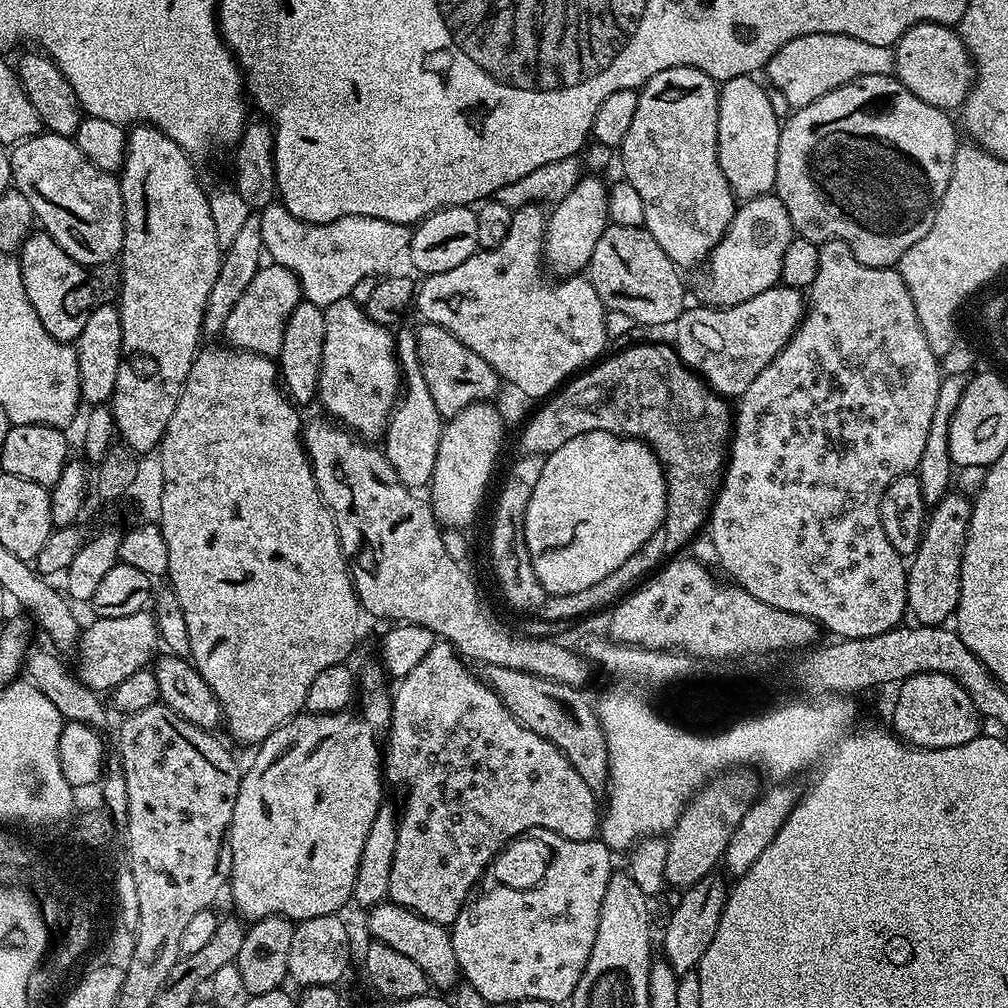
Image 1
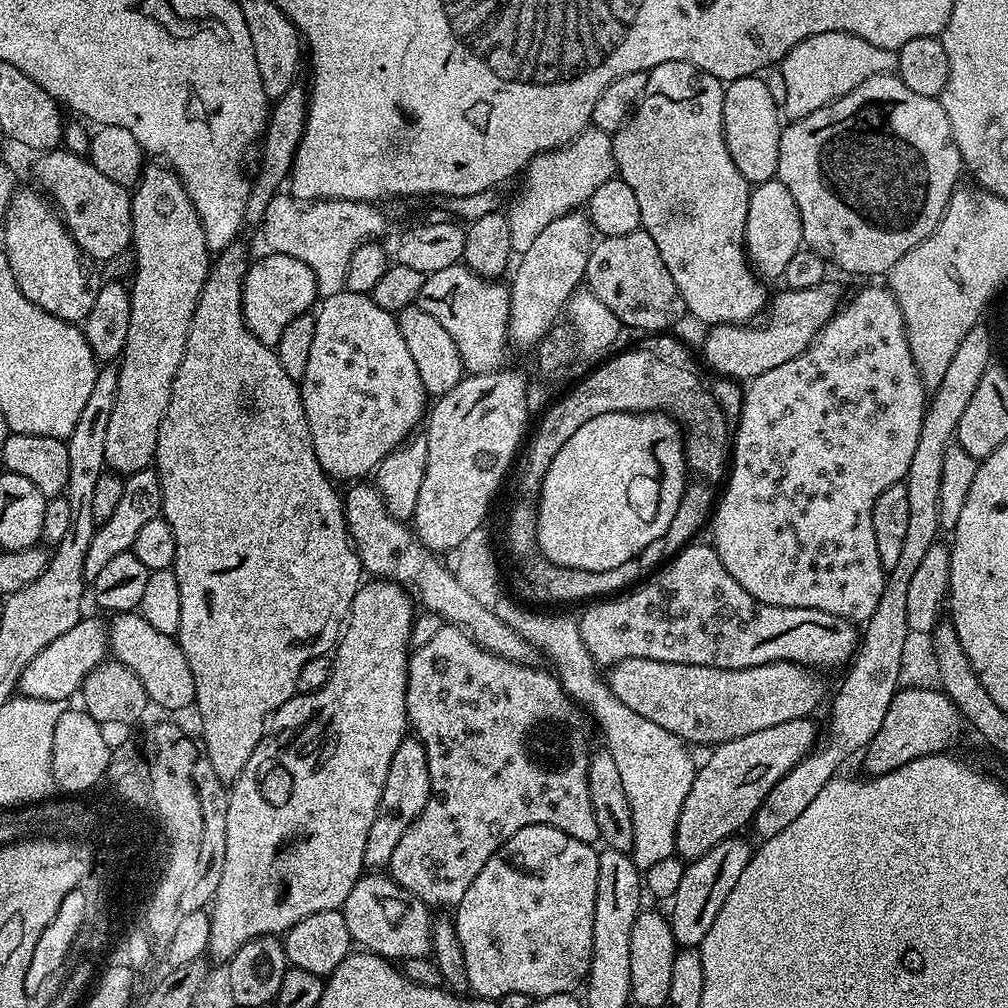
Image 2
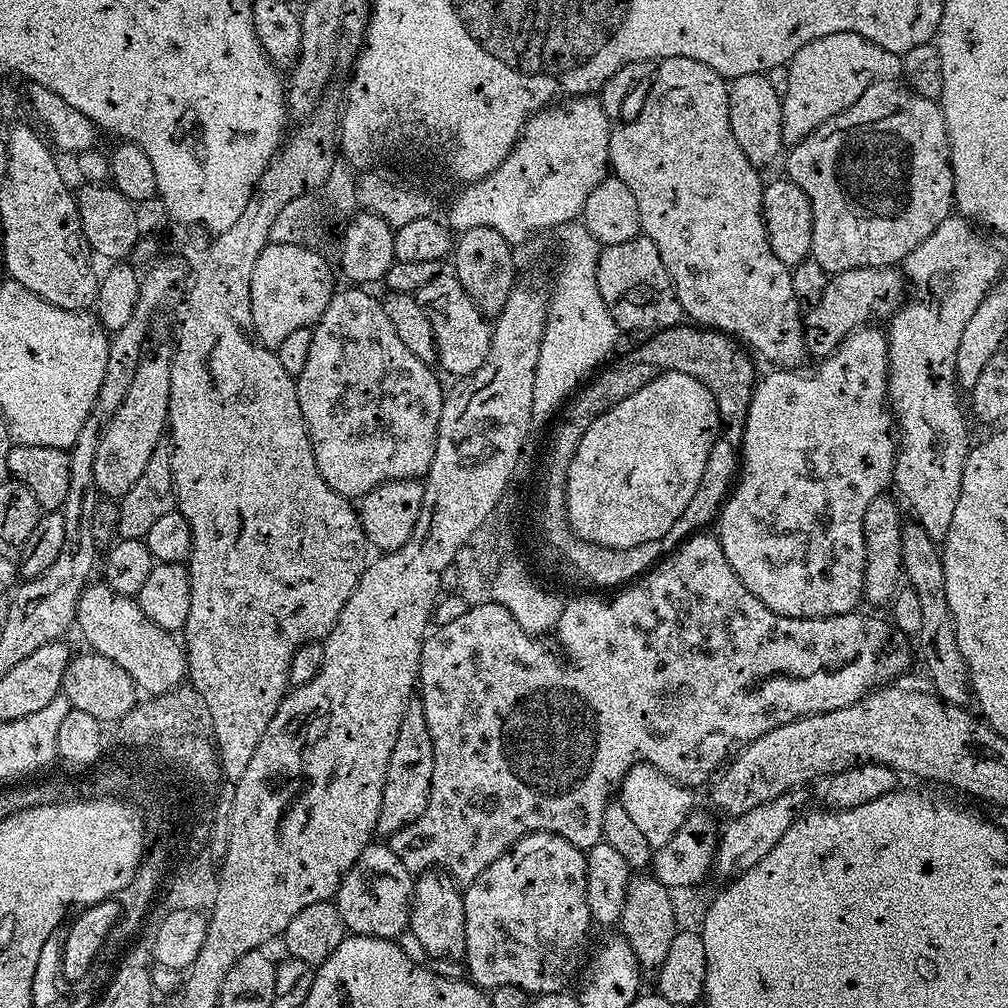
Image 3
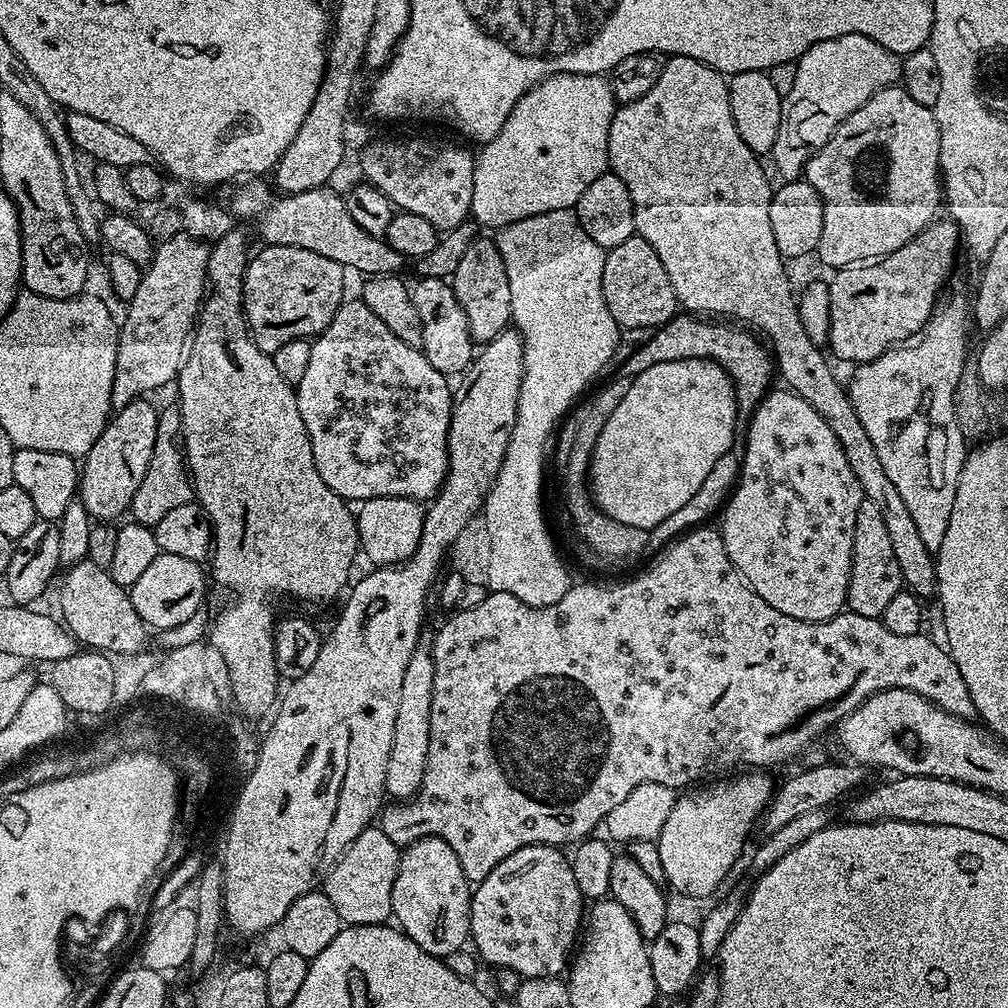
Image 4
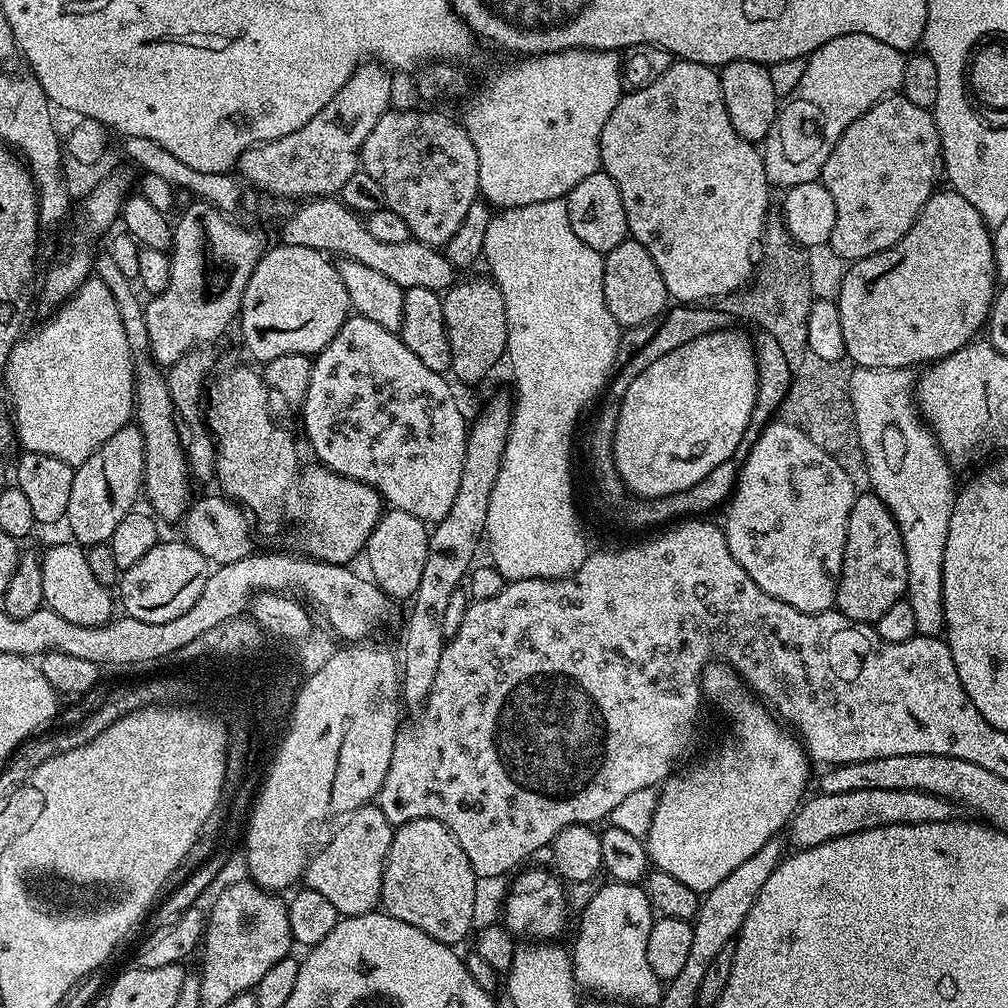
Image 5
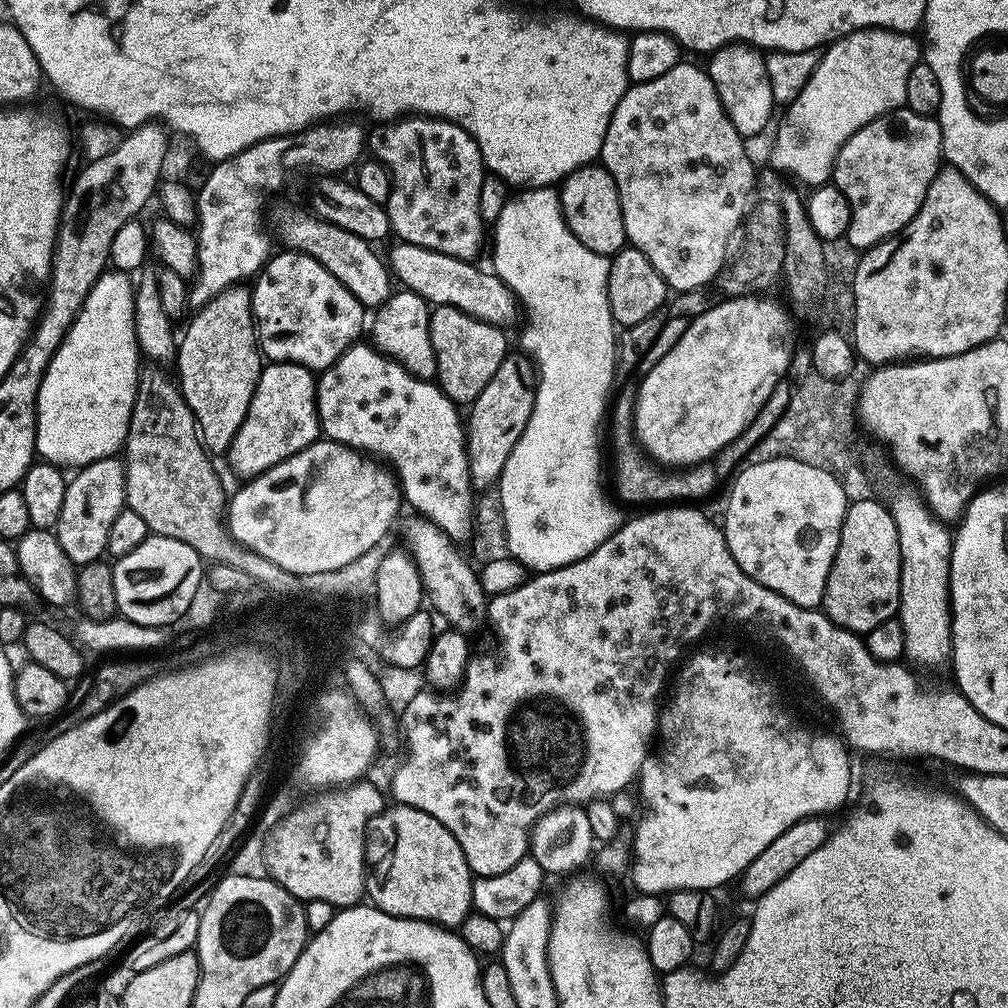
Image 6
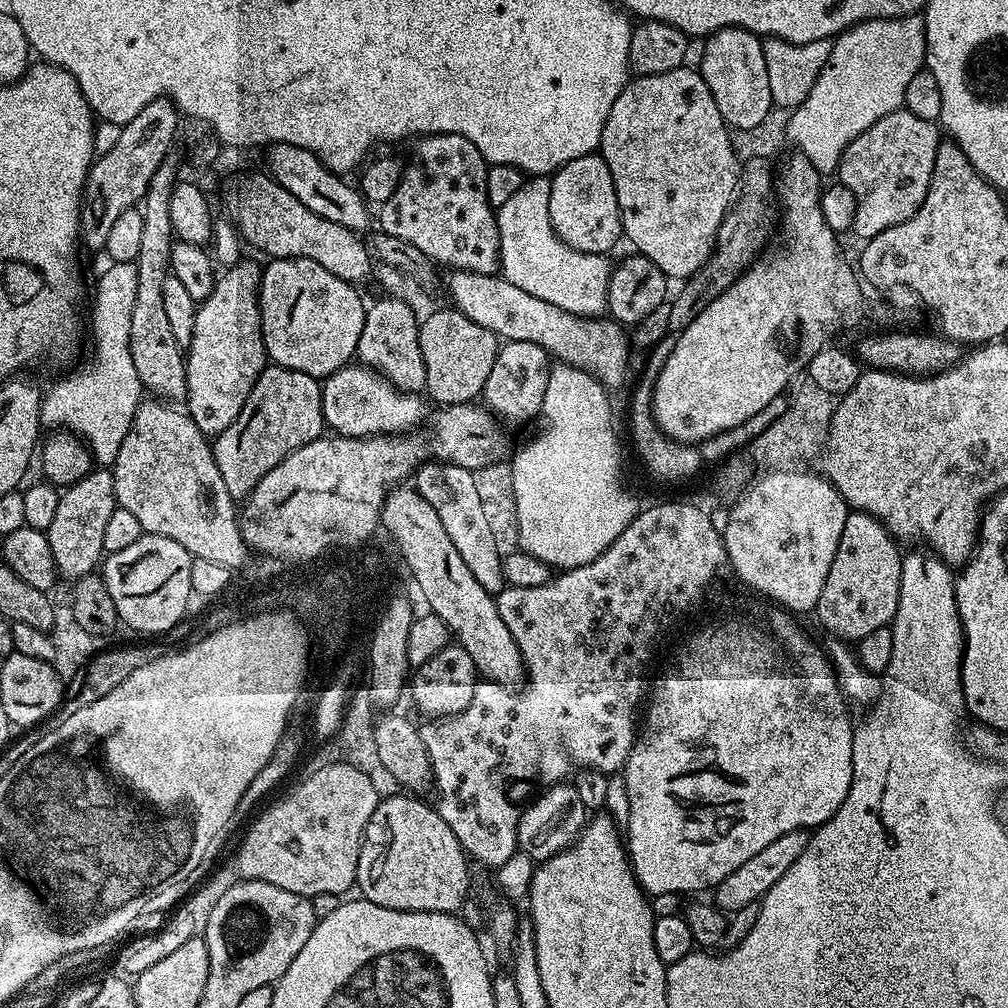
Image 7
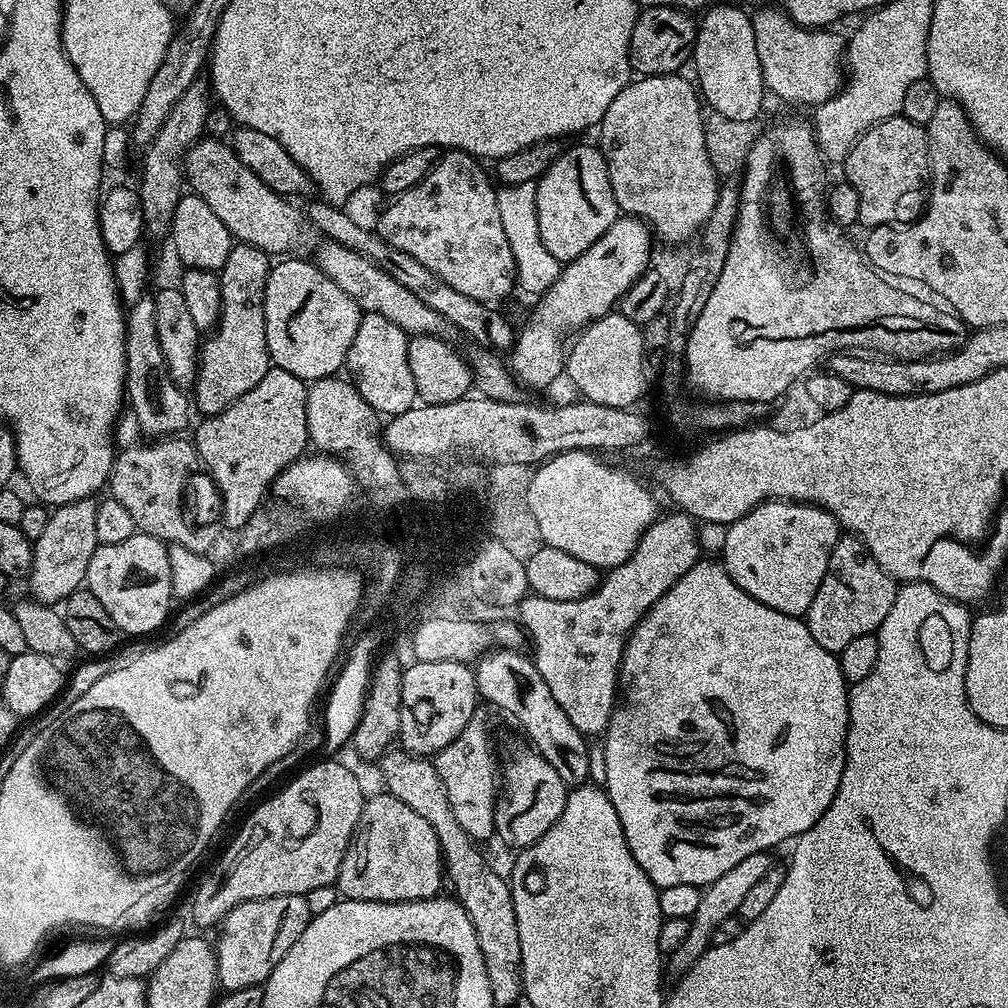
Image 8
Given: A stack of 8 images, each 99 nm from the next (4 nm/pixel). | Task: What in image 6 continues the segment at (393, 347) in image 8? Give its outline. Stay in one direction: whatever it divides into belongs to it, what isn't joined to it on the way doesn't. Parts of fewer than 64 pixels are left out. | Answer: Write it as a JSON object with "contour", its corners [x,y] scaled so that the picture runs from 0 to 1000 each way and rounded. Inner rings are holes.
{"contour":[[[404,288],[390,289],[384,301],[372,307],[368,340],[382,352],[394,357],[405,369],[420,377],[429,377],[433,371],[433,351],[427,335],[427,303],[415,292]]]}

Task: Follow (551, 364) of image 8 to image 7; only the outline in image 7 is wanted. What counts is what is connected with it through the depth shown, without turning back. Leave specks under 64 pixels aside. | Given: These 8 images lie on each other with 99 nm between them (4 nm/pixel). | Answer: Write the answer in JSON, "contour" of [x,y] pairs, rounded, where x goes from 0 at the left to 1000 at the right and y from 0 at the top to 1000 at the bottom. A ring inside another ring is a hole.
{"contour":[[[503,338],[494,347],[490,363],[482,374],[482,383],[478,390],[479,400],[493,417],[501,422],[520,421],[537,412],[540,408],[540,392],[544,382],[546,368],[545,350],[537,341],[530,339]]]}

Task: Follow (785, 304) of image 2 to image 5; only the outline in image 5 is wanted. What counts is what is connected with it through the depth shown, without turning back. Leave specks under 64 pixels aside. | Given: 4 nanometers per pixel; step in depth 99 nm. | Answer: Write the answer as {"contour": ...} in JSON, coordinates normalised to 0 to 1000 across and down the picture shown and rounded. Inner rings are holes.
{"contour":[[[943,188],[926,189],[922,198],[917,202],[917,207],[911,212],[909,219],[903,224],[903,228],[897,233],[886,246],[875,248],[866,254],[860,254],[848,259],[842,265],[834,278],[833,290],[828,296],[831,304],[831,312],[835,315],[835,336],[839,339],[839,353],[850,365],[904,365],[909,361],[924,362],[926,359],[938,356],[952,345],[958,344],[969,336],[968,328],[975,326],[980,319],[980,310],[984,307],[984,299],[990,289],[990,275],[988,272],[988,257],[984,251],[985,231],[976,217],[954,196],[954,192]]]}

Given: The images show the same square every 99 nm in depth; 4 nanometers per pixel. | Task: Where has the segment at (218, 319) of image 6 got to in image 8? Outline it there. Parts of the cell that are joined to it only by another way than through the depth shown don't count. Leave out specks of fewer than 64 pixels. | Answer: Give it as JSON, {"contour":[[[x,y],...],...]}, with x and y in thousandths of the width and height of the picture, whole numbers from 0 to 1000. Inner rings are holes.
{"contour":[[[231,241],[228,256],[216,267],[220,308],[212,328],[201,338],[198,365],[192,382],[192,405],[203,414],[215,413],[240,391],[252,387],[265,371],[268,354],[264,343],[264,280],[271,259],[265,250],[247,242]],[[207,336],[207,337],[206,337]],[[194,389],[194,393],[193,393]]]}

